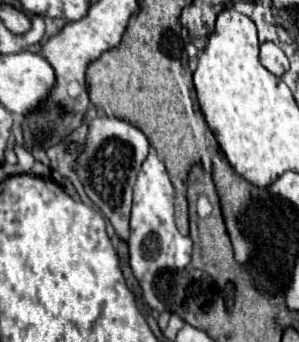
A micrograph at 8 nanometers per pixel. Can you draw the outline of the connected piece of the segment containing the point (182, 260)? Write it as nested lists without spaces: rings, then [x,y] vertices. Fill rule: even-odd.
[[[151,147],[149,149],[149,155],[139,171],[139,177],[137,177],[137,183],[133,187],[133,207],[131,207],[131,233],[129,233],[129,239],[127,239],[127,245],[131,241],[131,269],[143,289],[143,297],[147,301],[147,305],[151,309],[157,309],[157,311],[163,311],[163,303],[157,299],[157,295],[153,293],[153,277],[161,271],[161,269],[185,269],[191,261],[191,239],[181,235],[175,227],[175,217],[173,217],[173,185],[169,181],[169,175],[165,171],[165,165],[163,161],[157,157],[155,149]]]

